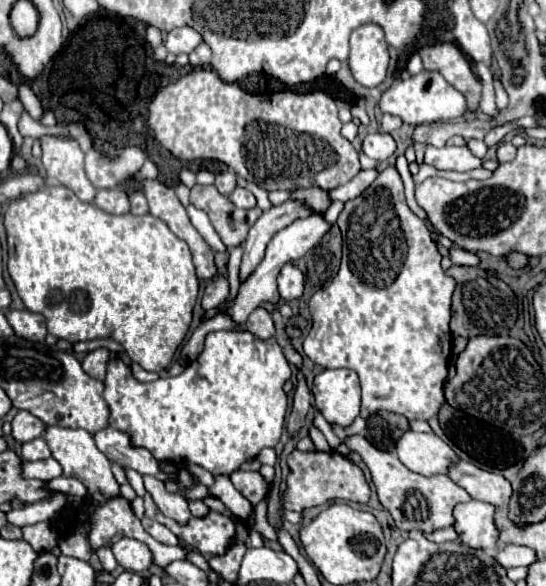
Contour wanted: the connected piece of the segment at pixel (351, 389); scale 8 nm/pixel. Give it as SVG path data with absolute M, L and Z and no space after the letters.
M329 369L313 379L315 407L331 425L349 427L359 415L359 377L351 369Z

